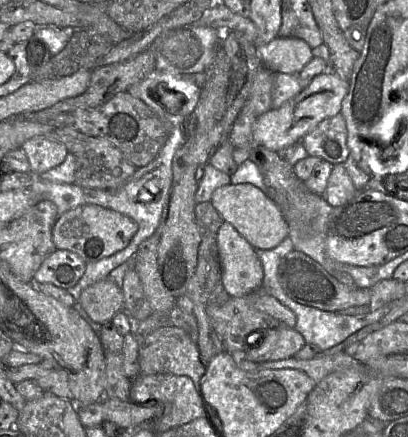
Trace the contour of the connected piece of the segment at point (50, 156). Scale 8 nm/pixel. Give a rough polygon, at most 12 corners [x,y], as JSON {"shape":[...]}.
{"shape":[[47,138],[27,140],[25,152],[34,175],[60,165],[64,144]]}

